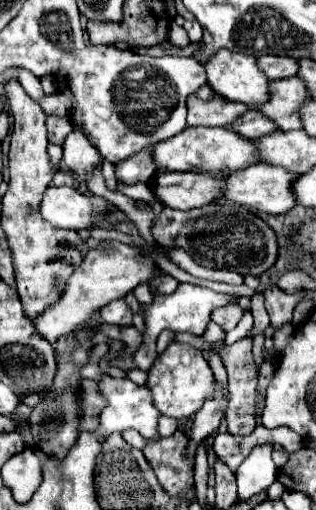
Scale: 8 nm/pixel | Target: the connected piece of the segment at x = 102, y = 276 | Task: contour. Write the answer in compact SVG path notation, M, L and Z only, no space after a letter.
M113 243L105 249L91 247L85 253L81 265L67 279L67 285L61 291L59 299L33 319L33 327L43 339L47 339L51 345L55 345L59 337L67 335L77 325L85 323L93 311L101 309L103 305L111 303L115 299L125 297L127 291L135 289L139 283L149 281L153 277L153 273L155 273L155 267L149 261L145 261L143 257L139 257L137 251L133 251L131 247L127 247L123 243Z

